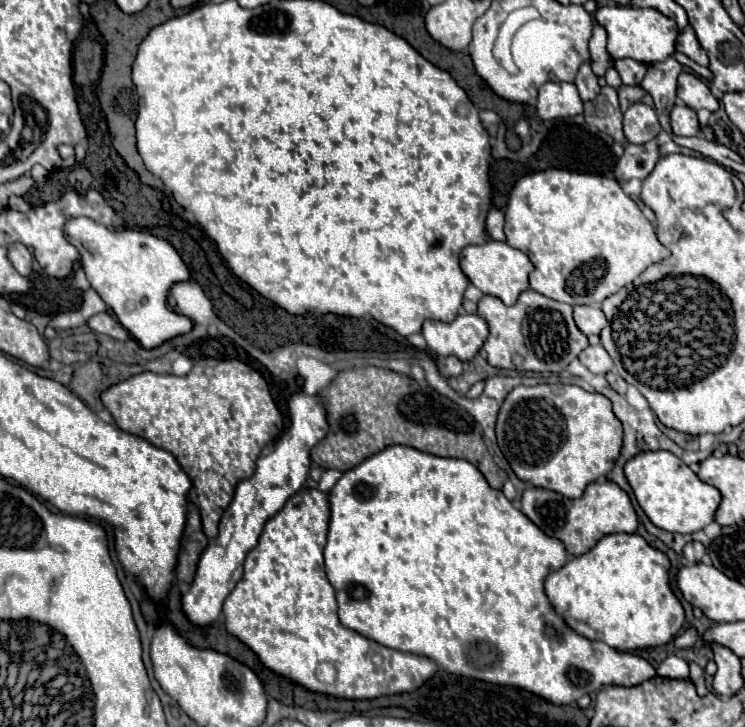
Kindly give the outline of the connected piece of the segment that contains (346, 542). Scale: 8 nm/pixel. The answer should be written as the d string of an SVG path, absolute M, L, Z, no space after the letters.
M389 446L381 450L379 454L367 458L359 466L343 472L335 488L329 492L329 502L331 502L331 520L329 520L329 534L327 534L327 544L325 544L325 572L329 582L333 584L337 592L337 602L339 602L339 620L343 626L359 632L361 636L375 640L387 648L401 650L401 652L413 652L419 656L431 658L435 664L439 664L445 672L455 674L455 676L467 676L491 684L501 684L501 686L511 686L519 690L527 690L535 696L545 698L551 704L571 704L577 702L585 694L597 692L601 686L637 686L645 680L651 680L657 672L651 666L649 660L631 654L631 652L619 652L605 642L599 640L589 640L575 630L561 628L563 616L559 616L551 602L547 600L547 594L543 590L543 582L549 572L559 570L567 560L569 552L561 540L553 536L545 536L541 528L537 528L521 510L517 510L501 490L495 490L487 484L485 476L481 476L479 468L473 466L467 460L457 460L457 458L441 458L433 456L409 446Z

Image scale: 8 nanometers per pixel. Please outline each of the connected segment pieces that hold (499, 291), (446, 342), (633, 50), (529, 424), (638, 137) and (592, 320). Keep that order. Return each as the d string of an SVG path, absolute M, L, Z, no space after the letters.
M489 240L481 246L465 246L461 252L461 268L469 276L471 284L477 286L483 294L497 296L507 306L513 306L519 294L529 288L529 272L533 270L533 262L525 252L511 248L507 242Z
M477 314L457 316L453 322L427 320L421 330L427 346L441 356L457 356L467 362L481 350L489 336L487 322Z
M603 6L595 12L595 20L607 30L607 52L611 58L633 58L643 64L653 64L669 58L675 52L675 40L679 36L677 24L655 8Z
M563 384L517 386L509 392L499 410L497 444L521 480L545 490L555 490L567 498L581 498L587 484L607 476L615 466L621 452L621 422L613 414L611 400L603 394Z
M637 102L637 104L631 104L629 110L625 112L623 132L631 144L649 142L659 134L659 130L661 130L661 126L659 126L657 114L651 106Z
M575 306L573 316L575 316L577 328L585 336L599 334L607 324L607 318L605 318L605 314L603 314L603 310L599 306Z

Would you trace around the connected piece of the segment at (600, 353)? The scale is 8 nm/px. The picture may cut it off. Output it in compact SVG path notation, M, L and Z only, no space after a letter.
M587 346L581 354L579 360L593 372L593 374L607 374L613 368L613 360L607 354L603 346Z

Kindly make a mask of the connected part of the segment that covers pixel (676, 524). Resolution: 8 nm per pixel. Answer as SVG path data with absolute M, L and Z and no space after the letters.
M643 452L631 458L625 464L625 476L635 492L639 506L657 528L667 532L693 534L715 520L715 512L721 504L721 492L715 486L699 480L699 476L671 452Z

